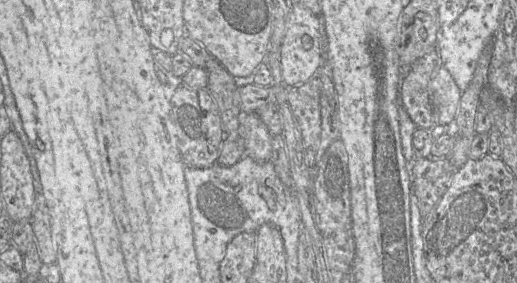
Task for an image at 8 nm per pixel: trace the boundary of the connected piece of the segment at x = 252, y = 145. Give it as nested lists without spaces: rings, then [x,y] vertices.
[[[240,112],[238,130],[245,142],[245,156],[256,161],[271,161],[273,135],[255,112]]]

